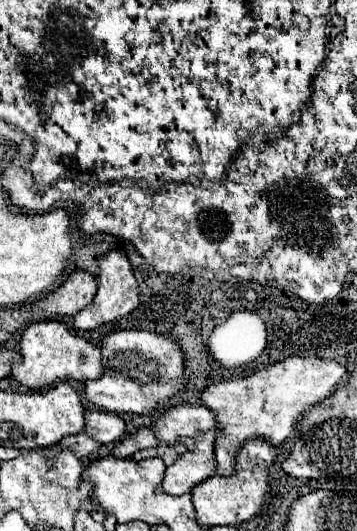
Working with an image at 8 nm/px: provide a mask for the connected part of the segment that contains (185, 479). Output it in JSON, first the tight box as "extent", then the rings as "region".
{"extent":[160,430,218,496],"region":[[[218,430],[196,434],[196,450],[184,452],[172,466],[166,468],[160,490],[170,496],[180,496],[192,490],[196,484],[214,474],[214,438]]]}

